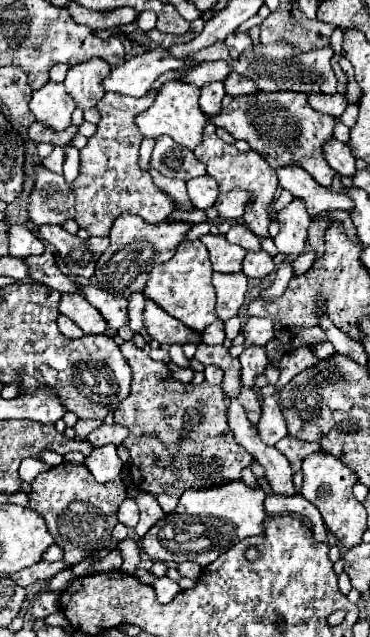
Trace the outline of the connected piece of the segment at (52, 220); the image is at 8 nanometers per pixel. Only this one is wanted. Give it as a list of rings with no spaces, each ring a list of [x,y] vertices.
[[[42,162],[34,166],[34,188],[28,200],[28,214],[34,224],[64,224],[68,218],[74,218],[74,192],[68,188],[62,174],[48,170]]]

